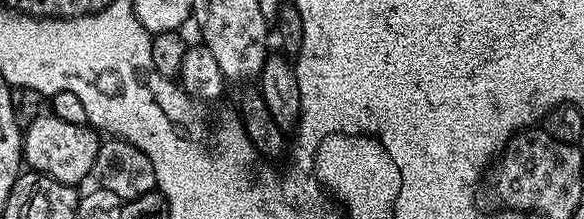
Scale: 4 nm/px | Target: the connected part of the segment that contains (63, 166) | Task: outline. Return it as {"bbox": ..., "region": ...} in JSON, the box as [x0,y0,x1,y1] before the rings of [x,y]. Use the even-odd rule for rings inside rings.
{"bbox":[23,115,101,186],"region":[[[40,115],[25,126],[23,133],[23,161],[34,172],[45,173],[66,185],[82,186],[86,177],[92,176],[101,137],[92,126],[65,123],[53,115]]]}

